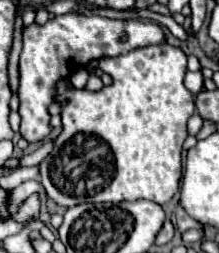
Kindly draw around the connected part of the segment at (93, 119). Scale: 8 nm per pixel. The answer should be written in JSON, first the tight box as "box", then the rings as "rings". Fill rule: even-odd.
{"box":[41,43,195,207],"rings":[[[169,43],[163,45],[151,45],[151,47],[143,47],[143,49],[135,49],[127,55],[121,57],[113,57],[113,59],[103,59],[103,71],[109,73],[113,77],[113,85],[103,87],[97,93],[85,91],[85,89],[69,89],[67,87],[67,79],[57,83],[57,101],[61,99],[69,99],[69,103],[63,107],[61,117],[63,117],[63,131],[59,133],[57,141],[55,141],[55,149],[53,155],[49,155],[47,159],[41,161],[41,185],[47,189],[47,197],[53,199],[59,205],[65,207],[75,207],[81,203],[119,203],[119,201],[139,201],[139,199],[149,199],[155,201],[159,205],[165,205],[177,191],[179,191],[179,183],[181,183],[181,145],[187,137],[187,119],[193,115],[195,111],[195,103],[193,103],[193,95],[185,89],[183,85],[183,77],[187,71],[187,57],[179,47],[173,47]]]}

